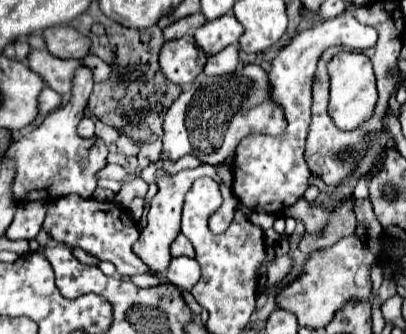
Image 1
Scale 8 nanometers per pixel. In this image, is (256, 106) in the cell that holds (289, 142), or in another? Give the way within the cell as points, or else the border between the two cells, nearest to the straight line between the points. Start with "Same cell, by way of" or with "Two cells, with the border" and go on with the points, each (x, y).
Two cells, with the border (254, 133), (278, 136), (283, 134), (283, 130), (285, 130), (287, 125), (281, 108), (269, 102), (267, 90)

